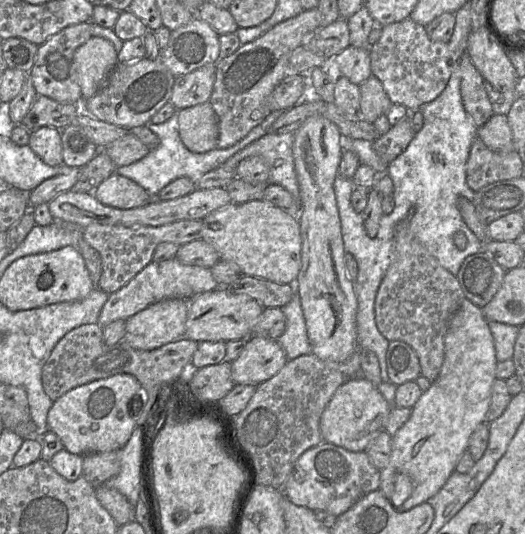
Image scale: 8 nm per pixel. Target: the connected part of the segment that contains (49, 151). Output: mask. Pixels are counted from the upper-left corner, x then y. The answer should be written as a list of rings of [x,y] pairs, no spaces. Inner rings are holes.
[[[42,126],[30,131],[28,146],[49,166],[63,164],[61,130]]]

